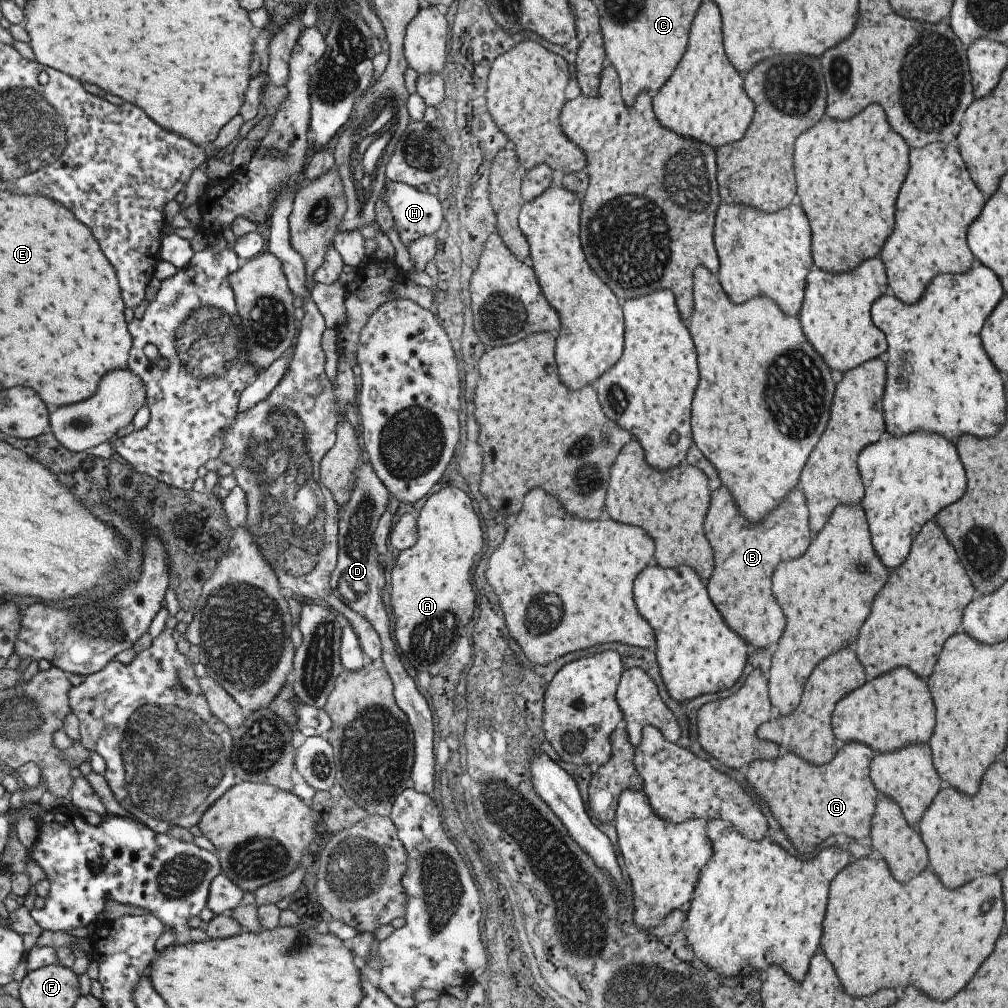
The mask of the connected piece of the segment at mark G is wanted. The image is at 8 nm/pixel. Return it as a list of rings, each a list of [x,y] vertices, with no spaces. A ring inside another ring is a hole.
[[[843,744],[835,758],[825,766],[811,766],[793,754],[785,754],[773,762],[751,761],[745,778],[748,787],[755,792],[765,806],[773,810],[773,818],[781,824],[781,830],[797,852],[811,854],[819,842],[833,834],[845,834],[849,838],[868,838],[870,820],[876,805],[877,793],[869,782],[869,760],[873,752],[863,744]],[[813,802],[813,804],[799,804]],[[805,806],[805,810],[801,810]],[[805,812],[803,816],[799,816]]]

